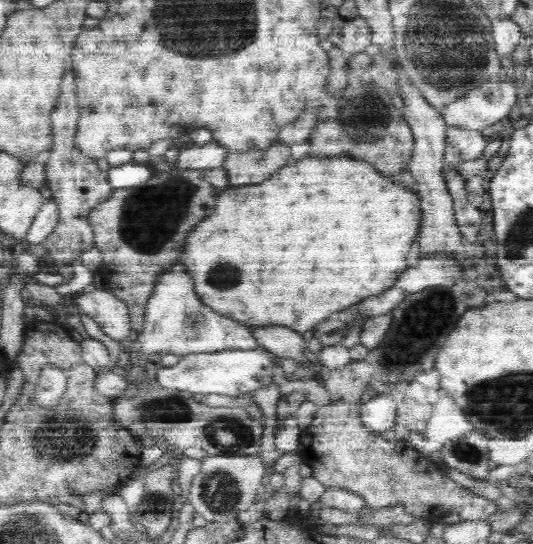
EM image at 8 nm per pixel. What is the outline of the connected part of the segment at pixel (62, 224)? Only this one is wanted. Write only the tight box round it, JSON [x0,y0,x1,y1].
[38,73,116,271]

